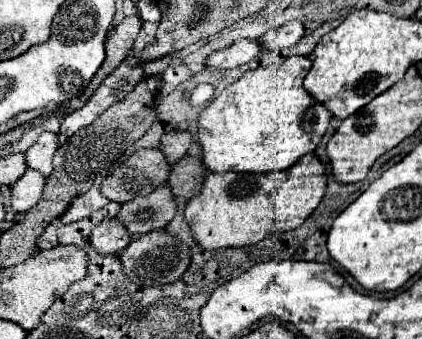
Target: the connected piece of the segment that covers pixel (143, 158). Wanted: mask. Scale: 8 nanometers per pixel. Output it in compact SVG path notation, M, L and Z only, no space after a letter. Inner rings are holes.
M141 149L103 181L101 193L109 201L127 203L139 195L155 191L159 185L165 185L169 171L171 165L161 149Z

